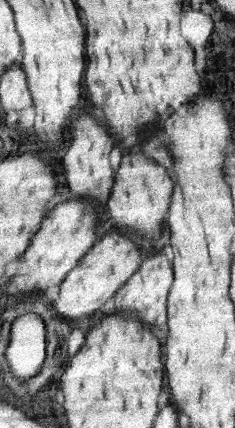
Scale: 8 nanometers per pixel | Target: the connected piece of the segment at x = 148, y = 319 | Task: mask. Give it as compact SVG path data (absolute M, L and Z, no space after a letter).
M161 249L152 255L150 259L145 259L140 269L126 282L114 298L116 312L132 313L142 321L155 326L156 330L167 334L169 331L169 293L175 280L174 262L172 257L168 257Z

